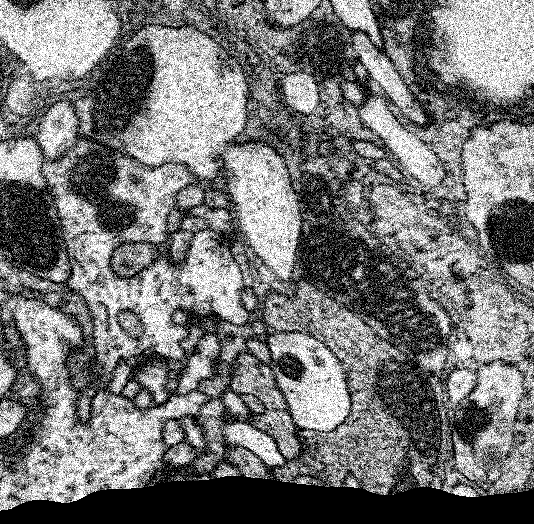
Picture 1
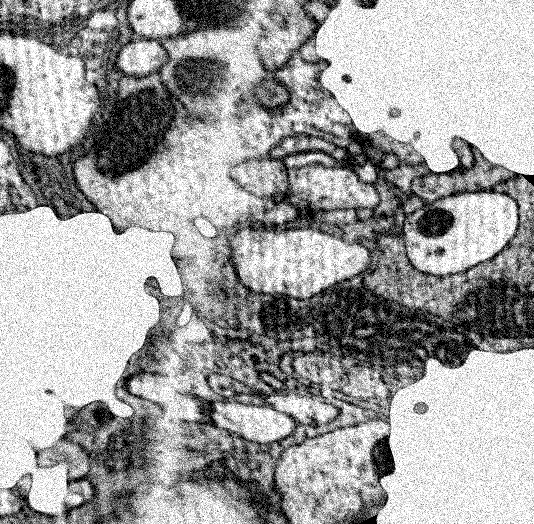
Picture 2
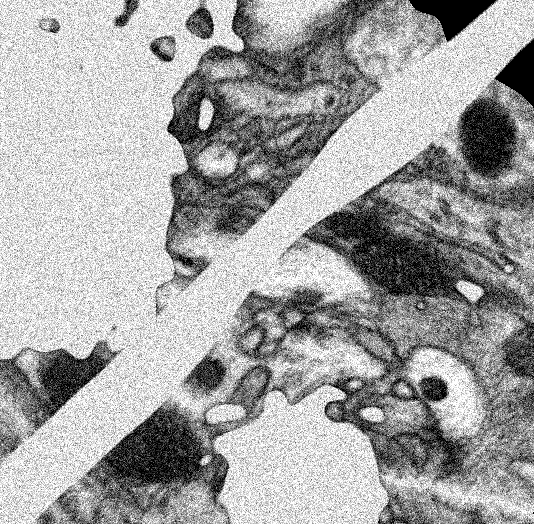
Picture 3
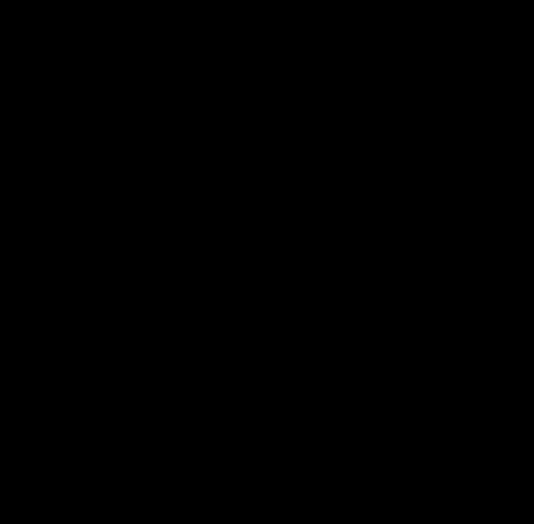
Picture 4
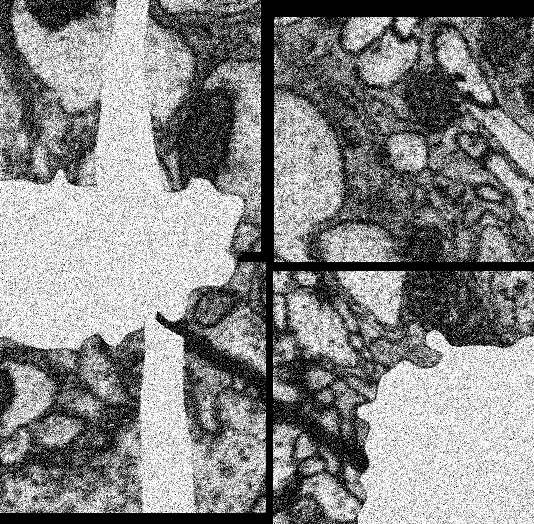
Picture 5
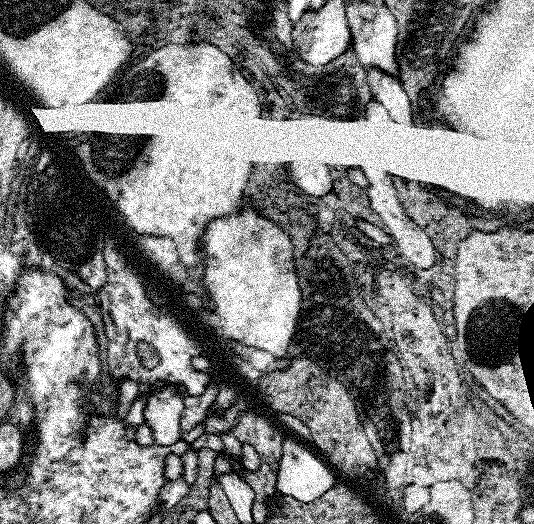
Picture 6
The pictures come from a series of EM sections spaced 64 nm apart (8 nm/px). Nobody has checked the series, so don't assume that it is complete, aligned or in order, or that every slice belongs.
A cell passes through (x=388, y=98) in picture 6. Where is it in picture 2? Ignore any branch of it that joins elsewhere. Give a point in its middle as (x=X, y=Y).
(x=263, y=425)

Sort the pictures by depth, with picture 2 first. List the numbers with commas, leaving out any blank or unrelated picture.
2, 5, 1, 6, 3

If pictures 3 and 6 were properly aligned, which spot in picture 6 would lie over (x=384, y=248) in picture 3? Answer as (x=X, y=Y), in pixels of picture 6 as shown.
(x=335, y=318)

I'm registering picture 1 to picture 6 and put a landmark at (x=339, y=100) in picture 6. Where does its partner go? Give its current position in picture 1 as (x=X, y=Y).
(x=319, y=51)

